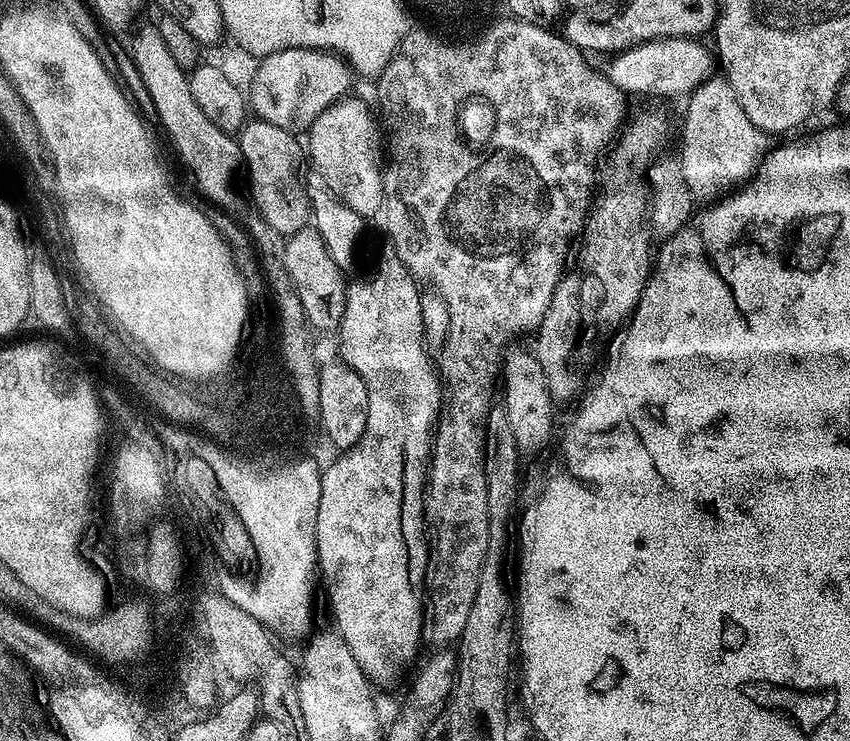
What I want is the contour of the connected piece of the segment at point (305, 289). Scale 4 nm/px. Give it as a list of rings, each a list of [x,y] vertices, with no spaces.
[[[309,226],[287,237],[284,242],[284,265],[296,287],[298,298],[302,298],[302,310],[308,321],[321,333],[335,333],[346,310],[348,284],[344,280],[345,269],[340,268],[334,258],[330,258],[330,250],[326,250],[322,234]]]

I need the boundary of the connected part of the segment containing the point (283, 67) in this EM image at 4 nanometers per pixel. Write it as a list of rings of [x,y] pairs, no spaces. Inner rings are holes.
[[[287,48],[263,57],[252,76],[252,89],[246,96],[259,119],[287,128],[293,134],[311,129],[312,124],[332,104],[349,95],[353,69],[348,60],[336,53],[318,48]]]

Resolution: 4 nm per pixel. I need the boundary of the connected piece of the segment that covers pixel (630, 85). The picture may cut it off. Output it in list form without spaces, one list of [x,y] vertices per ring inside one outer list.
[[[679,36],[665,40],[646,40],[617,51],[608,64],[606,77],[618,90],[636,96],[687,97],[714,72],[714,56],[696,38]]]

